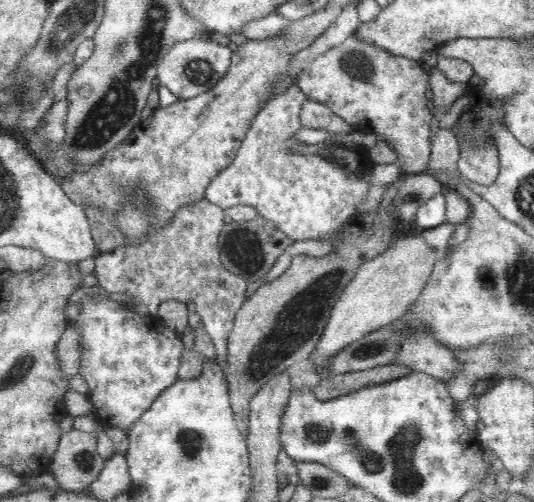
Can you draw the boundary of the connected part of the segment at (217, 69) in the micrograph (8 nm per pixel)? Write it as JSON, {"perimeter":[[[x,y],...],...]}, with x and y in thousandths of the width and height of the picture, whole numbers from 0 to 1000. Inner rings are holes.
{"perimeter":[[[375,74],[339,82],[305,114],[298,127],[294,157],[337,199],[352,199],[373,187],[388,185],[425,145],[433,125],[434,104],[427,92],[418,92],[395,80]]]}

